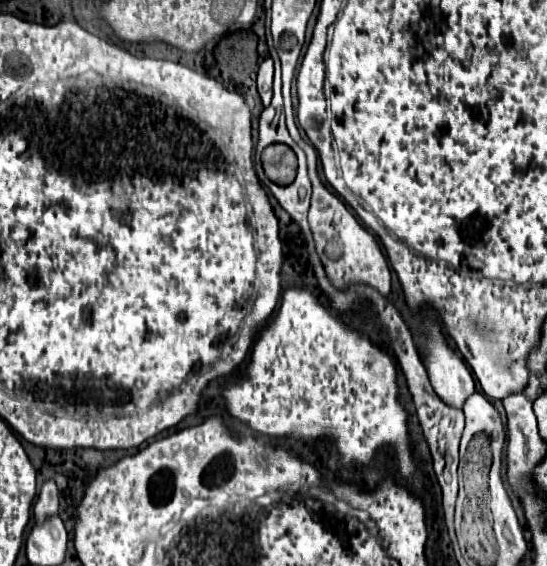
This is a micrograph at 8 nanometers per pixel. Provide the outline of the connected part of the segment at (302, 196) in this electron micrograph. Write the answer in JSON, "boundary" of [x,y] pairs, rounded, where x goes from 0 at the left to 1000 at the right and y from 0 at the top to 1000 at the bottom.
{"boundary":[[[541,263],[545,267],[545,309],[537,316],[537,323],[523,327],[523,330],[512,330],[492,320],[490,316],[473,316],[484,330],[490,330],[497,337],[497,345],[508,352],[508,359],[530,376],[530,383],[552,401],[556,415],[559,415],[559,429],[563,429],[563,447],[574,461],[581,461],[578,454],[578,440],[574,440],[574,422],[570,422],[570,412],[567,412],[567,401],[563,401],[563,362],[567,362],[567,341],[570,341],[570,330],[567,330],[567,316],[563,316],[563,306],[559,306],[559,274],[552,263]]]}

